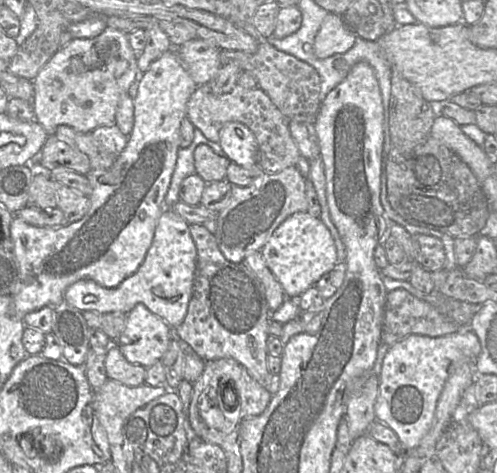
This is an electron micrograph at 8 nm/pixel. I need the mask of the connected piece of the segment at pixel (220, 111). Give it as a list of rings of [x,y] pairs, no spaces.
[[[209,82],[197,86],[188,100],[186,118],[212,142],[219,141],[219,132],[228,122],[236,121],[246,125],[256,137],[258,143],[257,165],[265,173],[278,173],[285,168],[296,167],[301,156],[289,131],[289,119],[280,112],[269,96],[258,87],[248,89],[236,84],[229,93],[215,95],[211,92]]]

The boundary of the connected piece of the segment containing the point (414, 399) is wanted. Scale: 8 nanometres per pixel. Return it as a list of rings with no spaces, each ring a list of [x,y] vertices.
[[[469,328],[439,337],[412,334],[391,345],[379,375],[376,420],[388,425],[412,451],[430,430],[438,399],[452,371],[463,363],[475,362],[480,351],[479,338]]]

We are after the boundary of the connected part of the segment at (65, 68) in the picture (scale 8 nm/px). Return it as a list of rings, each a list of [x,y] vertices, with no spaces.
[[[107,26],[94,38],[77,38],[67,42],[40,69],[32,80],[34,97],[31,102],[35,118],[49,135],[55,134],[60,125],[67,125],[78,132],[91,132],[101,126],[115,124],[118,103],[122,96],[135,98],[143,72],[137,64],[138,53],[131,48],[126,33]]]

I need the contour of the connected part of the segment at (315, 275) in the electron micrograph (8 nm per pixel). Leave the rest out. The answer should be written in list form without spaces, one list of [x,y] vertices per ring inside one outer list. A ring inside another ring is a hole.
[[[296,212],[285,219],[272,233],[260,253],[268,268],[281,284],[286,296],[293,300],[298,300],[303,292],[313,287],[338,262],[335,242],[329,229],[320,218],[312,217],[307,212]]]

